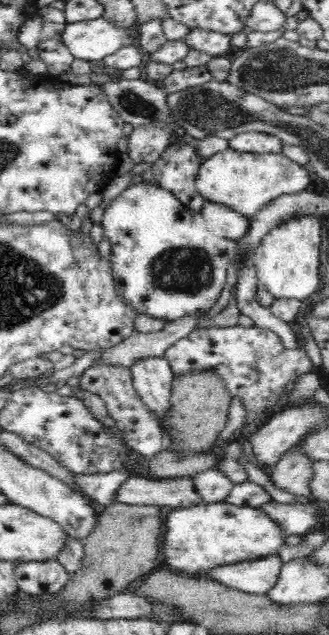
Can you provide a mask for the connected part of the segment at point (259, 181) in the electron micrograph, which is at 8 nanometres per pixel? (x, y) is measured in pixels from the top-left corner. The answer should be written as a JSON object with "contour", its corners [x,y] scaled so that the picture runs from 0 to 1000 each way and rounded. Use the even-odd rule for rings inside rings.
{"contour":[[[696,231],[687,238],[617,250],[605,272],[596,274],[593,291],[629,317],[690,323],[720,335],[763,343],[830,313],[933,299],[945,288],[939,274],[939,266],[909,261],[866,244],[720,239]]]}

